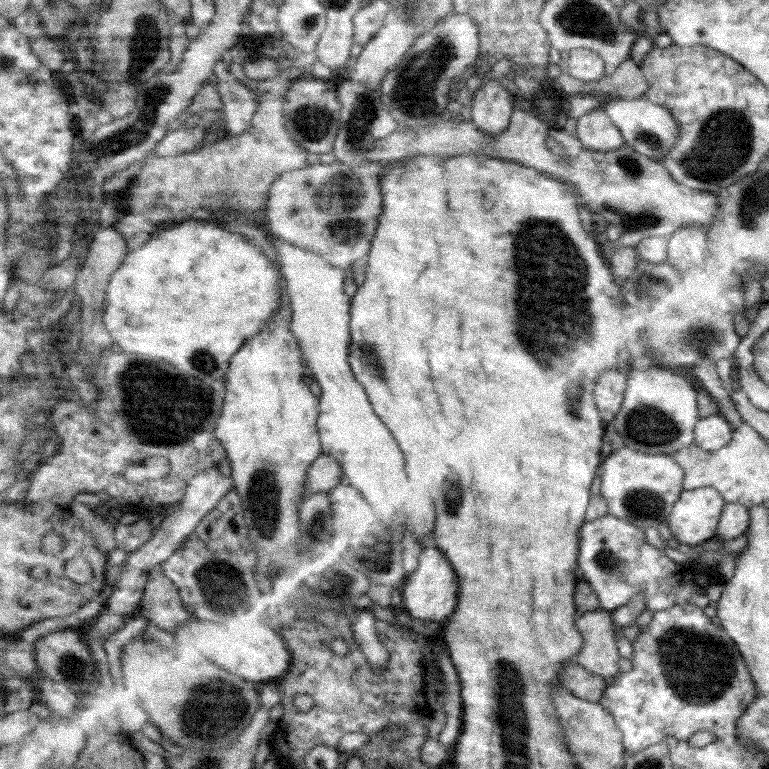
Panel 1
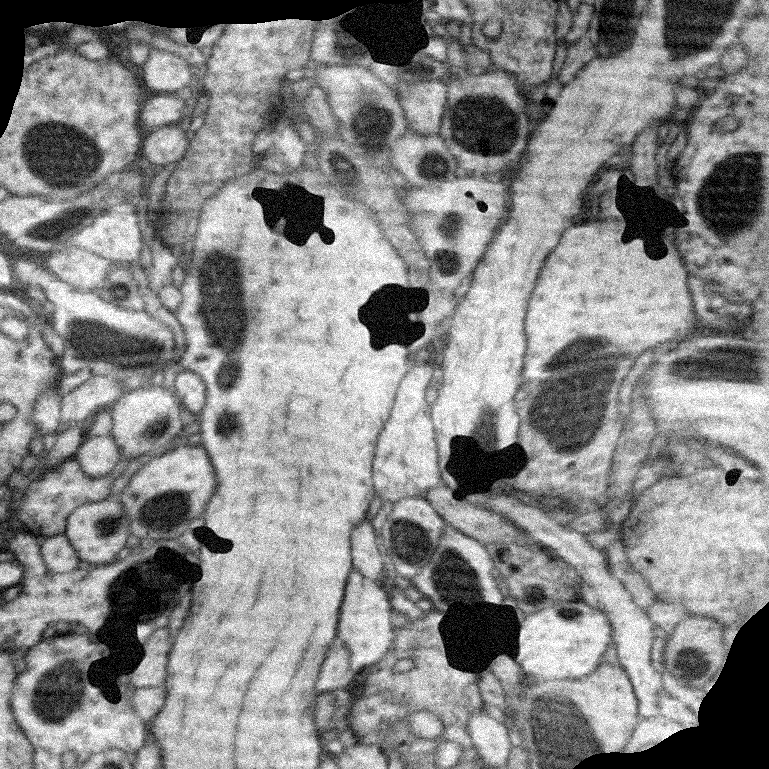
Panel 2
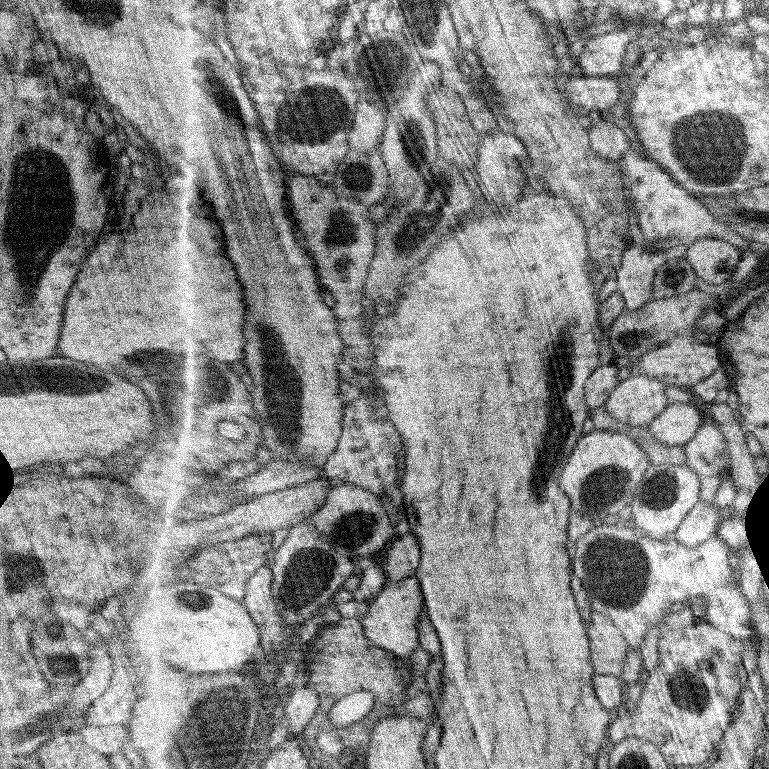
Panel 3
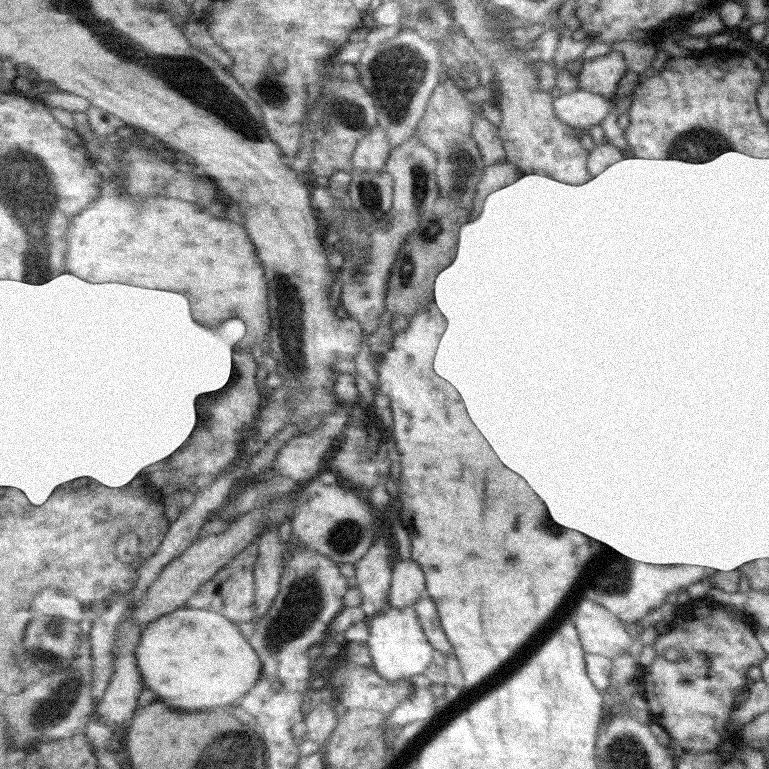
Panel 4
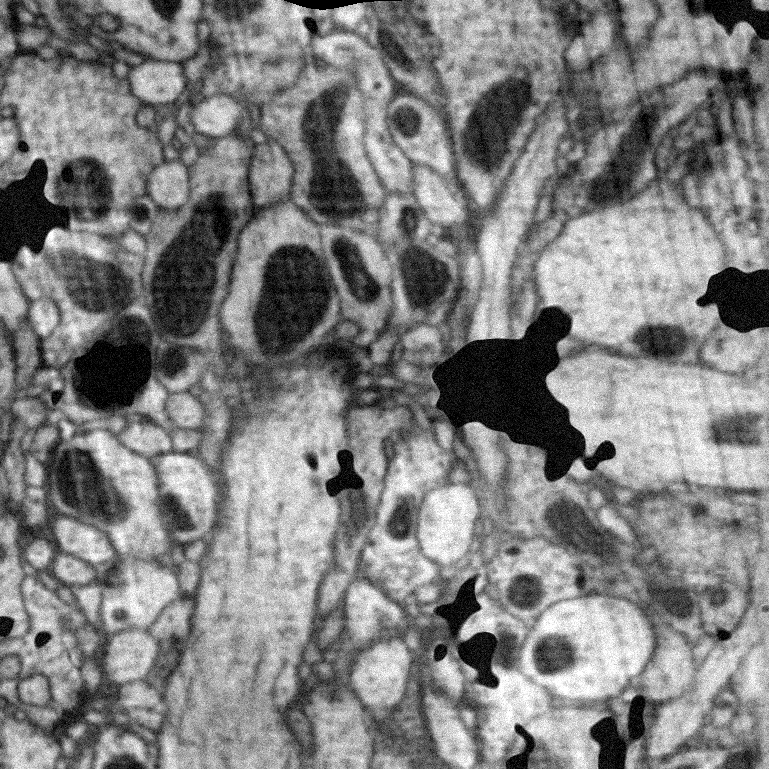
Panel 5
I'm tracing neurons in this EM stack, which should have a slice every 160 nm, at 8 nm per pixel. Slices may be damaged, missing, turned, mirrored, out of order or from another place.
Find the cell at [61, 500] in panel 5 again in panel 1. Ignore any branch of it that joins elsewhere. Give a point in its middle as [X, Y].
[713, 433]

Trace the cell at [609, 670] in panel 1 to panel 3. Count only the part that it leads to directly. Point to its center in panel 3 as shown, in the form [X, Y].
[609, 647]

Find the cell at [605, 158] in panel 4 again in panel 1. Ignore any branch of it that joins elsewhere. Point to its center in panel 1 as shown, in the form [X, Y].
[597, 131]

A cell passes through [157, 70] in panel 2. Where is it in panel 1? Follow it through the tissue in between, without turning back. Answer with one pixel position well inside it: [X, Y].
[588, 66]

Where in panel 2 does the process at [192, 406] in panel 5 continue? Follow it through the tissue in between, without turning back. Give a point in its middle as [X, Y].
[188, 390]

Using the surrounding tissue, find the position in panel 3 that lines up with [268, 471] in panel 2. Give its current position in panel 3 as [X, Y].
[517, 472]

